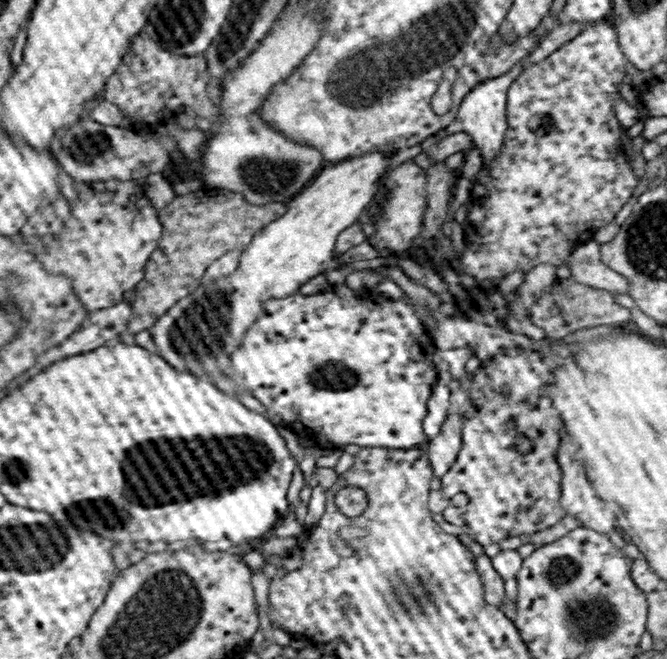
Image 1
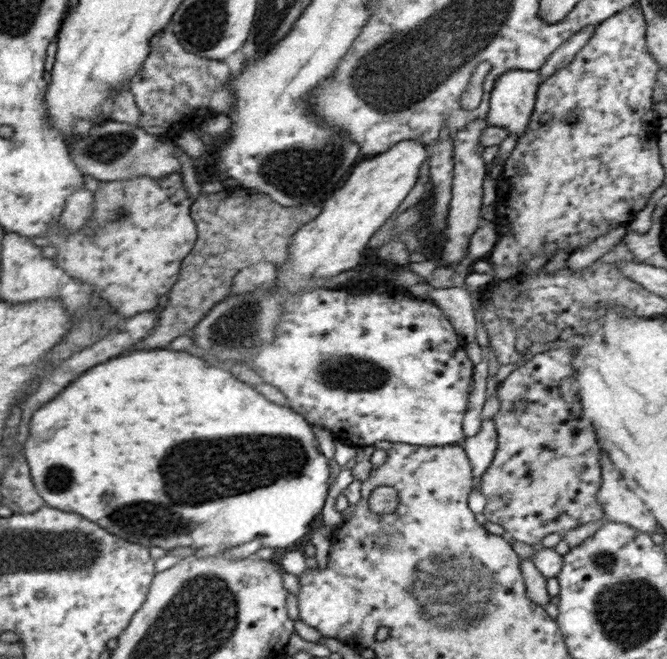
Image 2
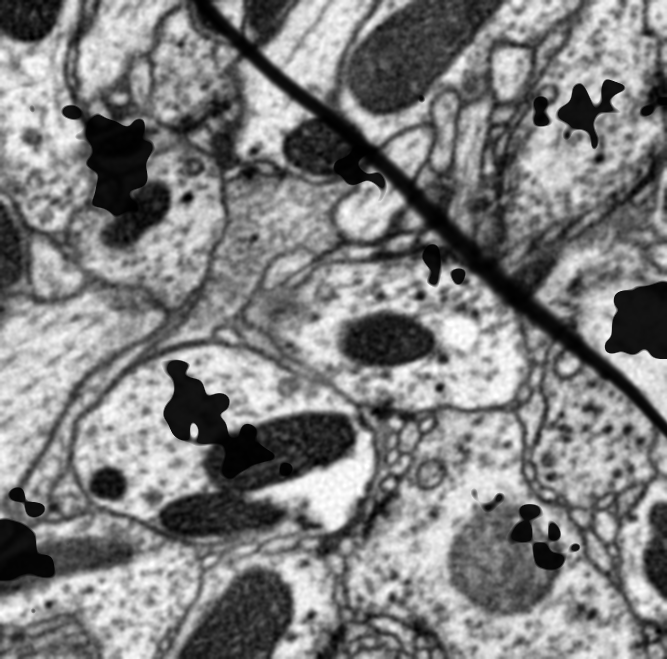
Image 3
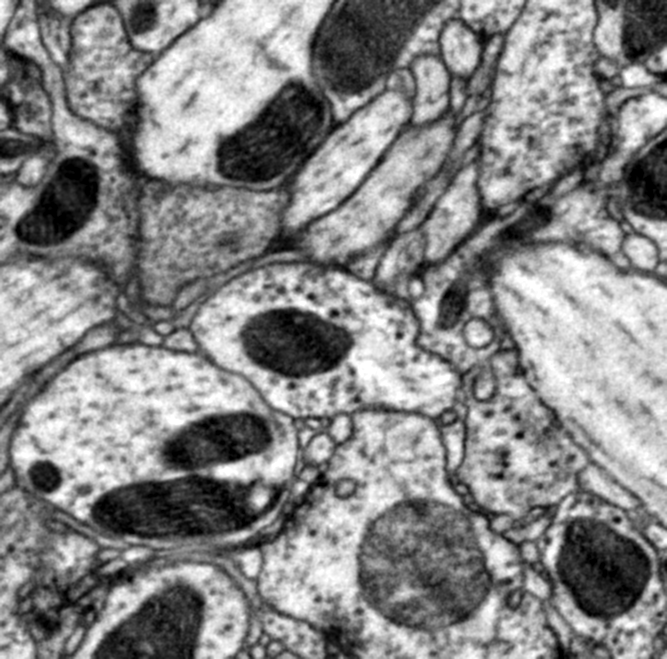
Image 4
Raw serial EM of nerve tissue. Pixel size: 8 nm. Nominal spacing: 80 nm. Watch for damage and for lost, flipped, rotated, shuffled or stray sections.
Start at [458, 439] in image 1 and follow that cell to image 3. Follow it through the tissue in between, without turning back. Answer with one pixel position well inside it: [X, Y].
[533, 414]

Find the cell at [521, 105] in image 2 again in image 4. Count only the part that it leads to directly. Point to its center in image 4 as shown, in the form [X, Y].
[461, 49]

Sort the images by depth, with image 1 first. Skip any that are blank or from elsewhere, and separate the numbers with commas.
1, 2, 3, 4

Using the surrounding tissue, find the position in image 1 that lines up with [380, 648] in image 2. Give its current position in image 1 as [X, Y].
[339, 650]

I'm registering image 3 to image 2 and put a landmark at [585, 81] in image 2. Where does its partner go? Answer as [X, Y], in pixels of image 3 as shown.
[587, 53]

